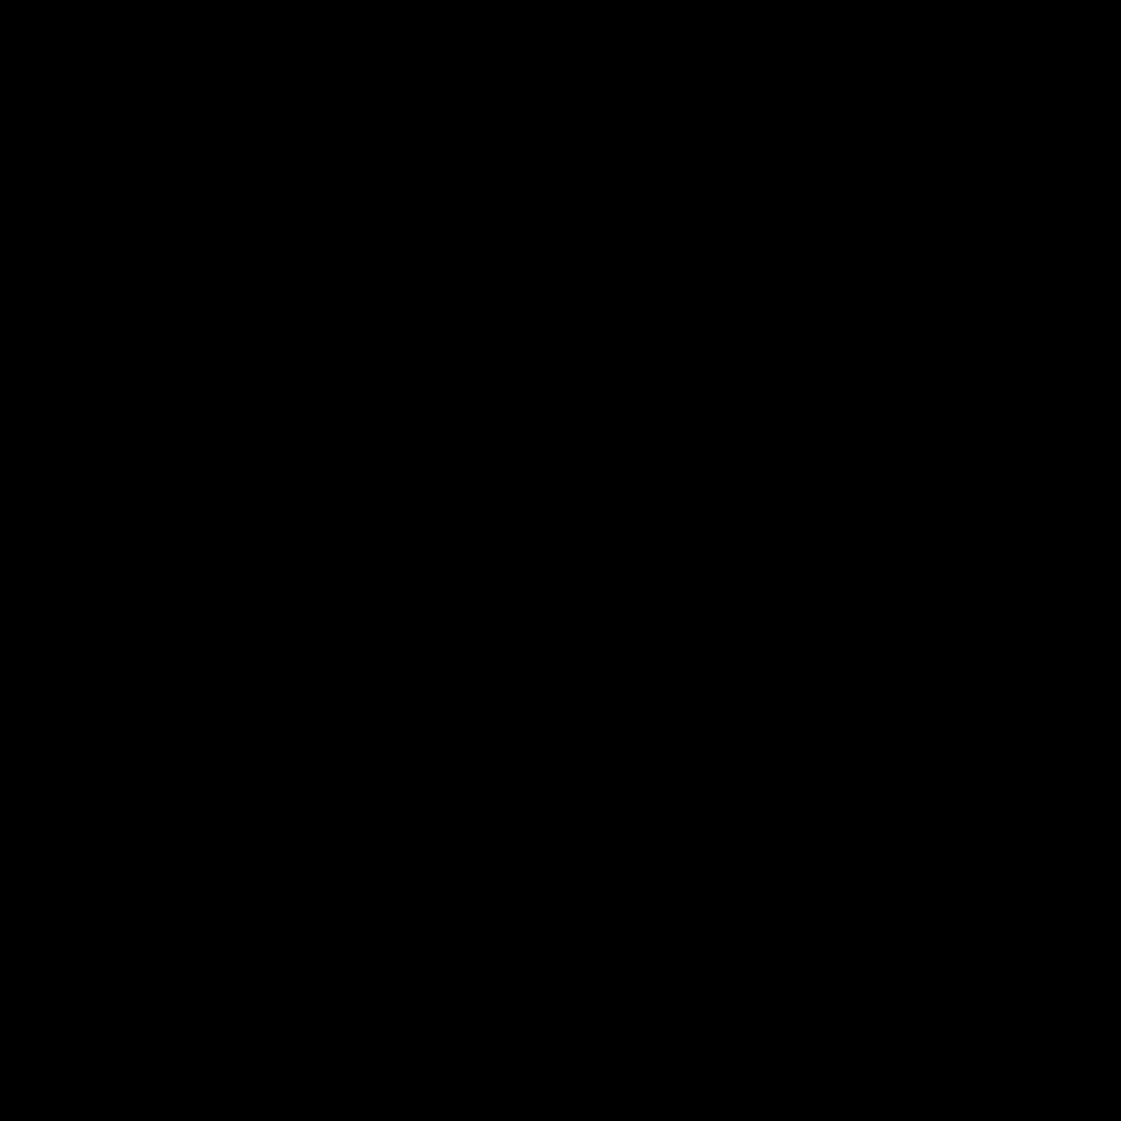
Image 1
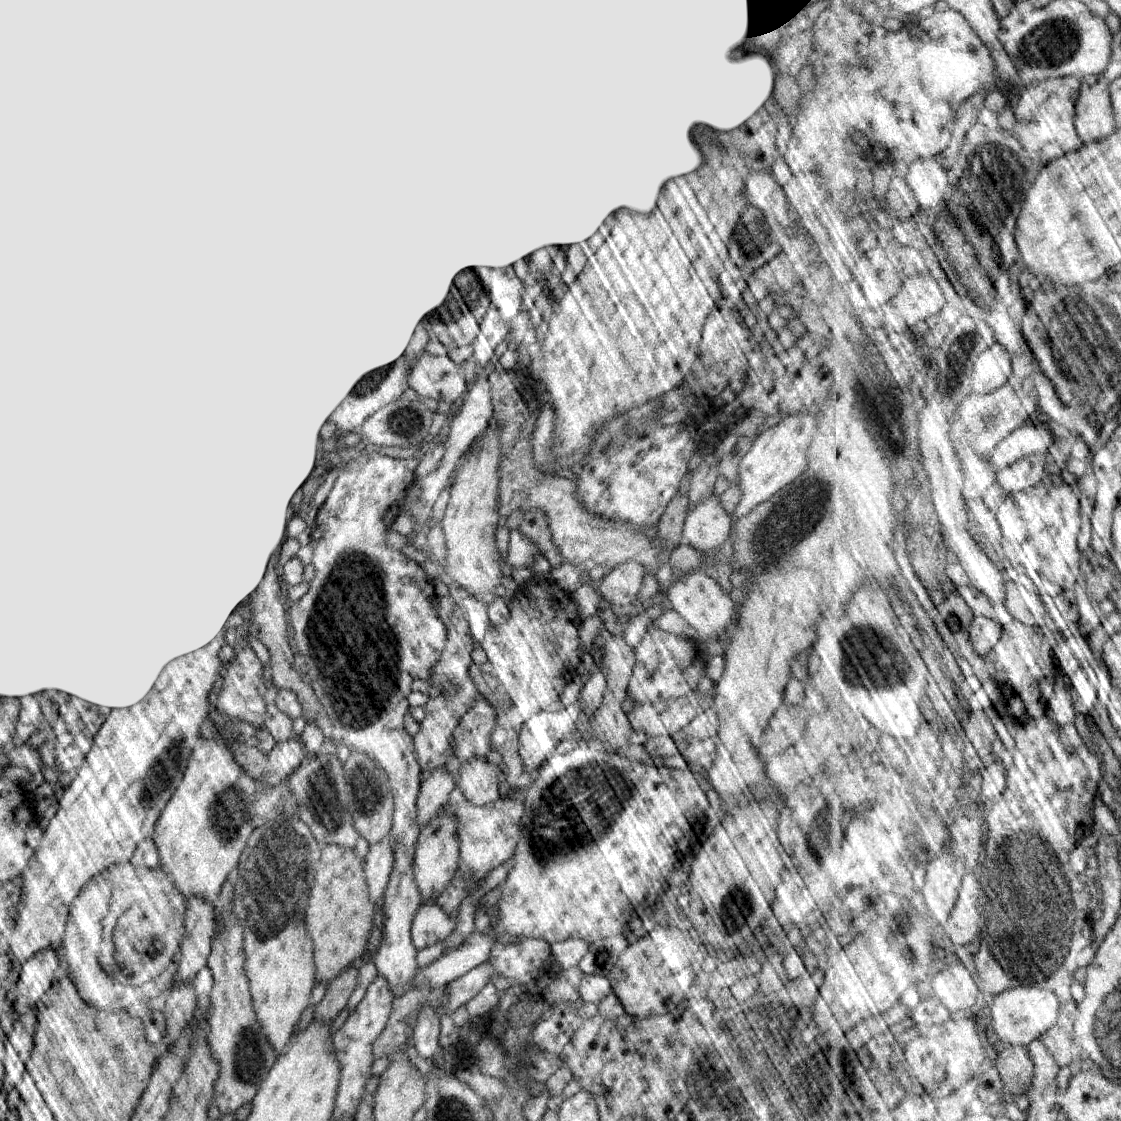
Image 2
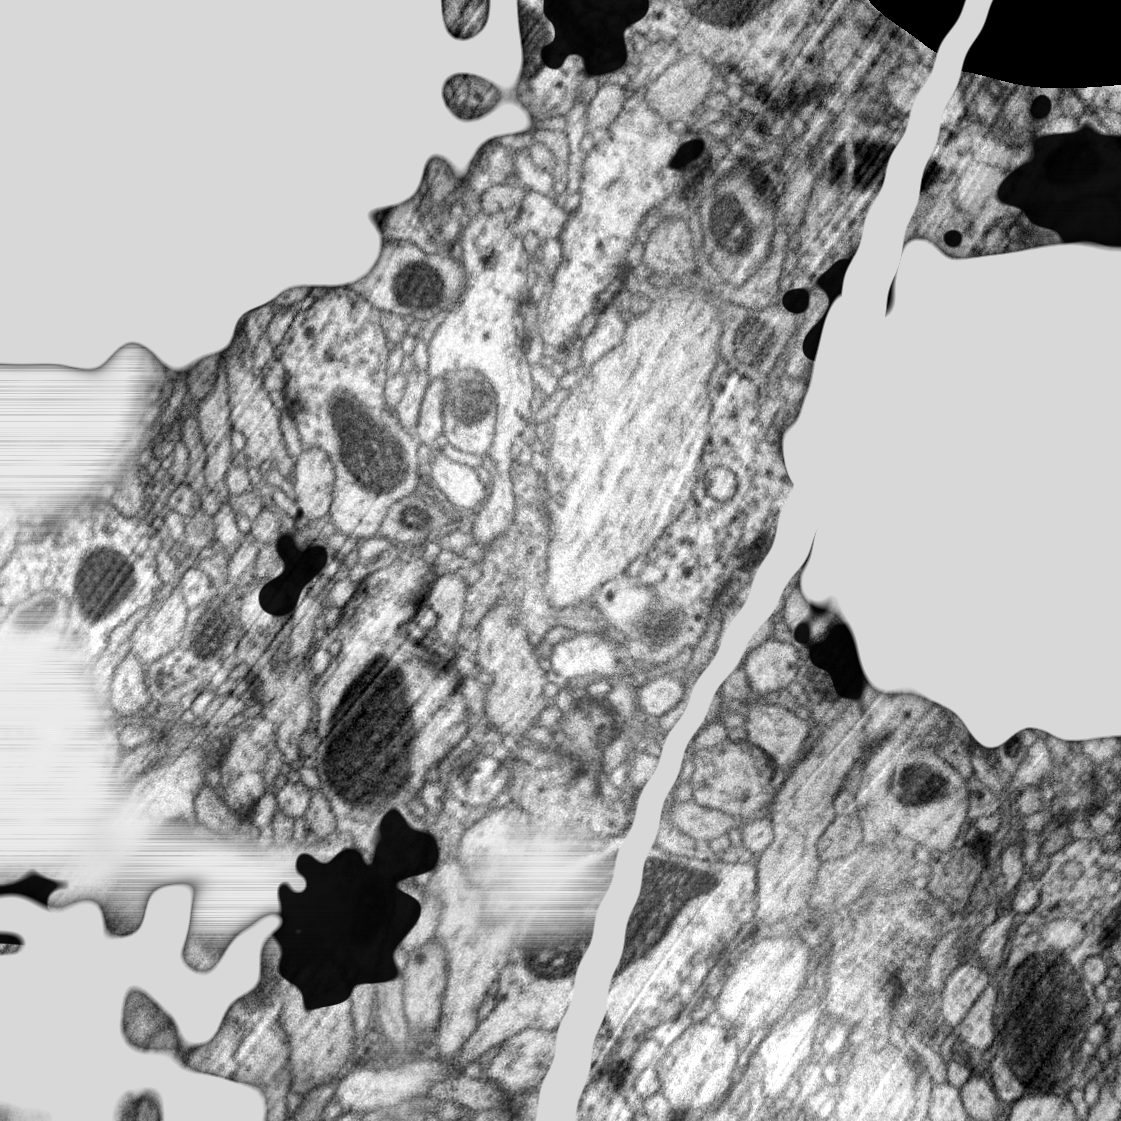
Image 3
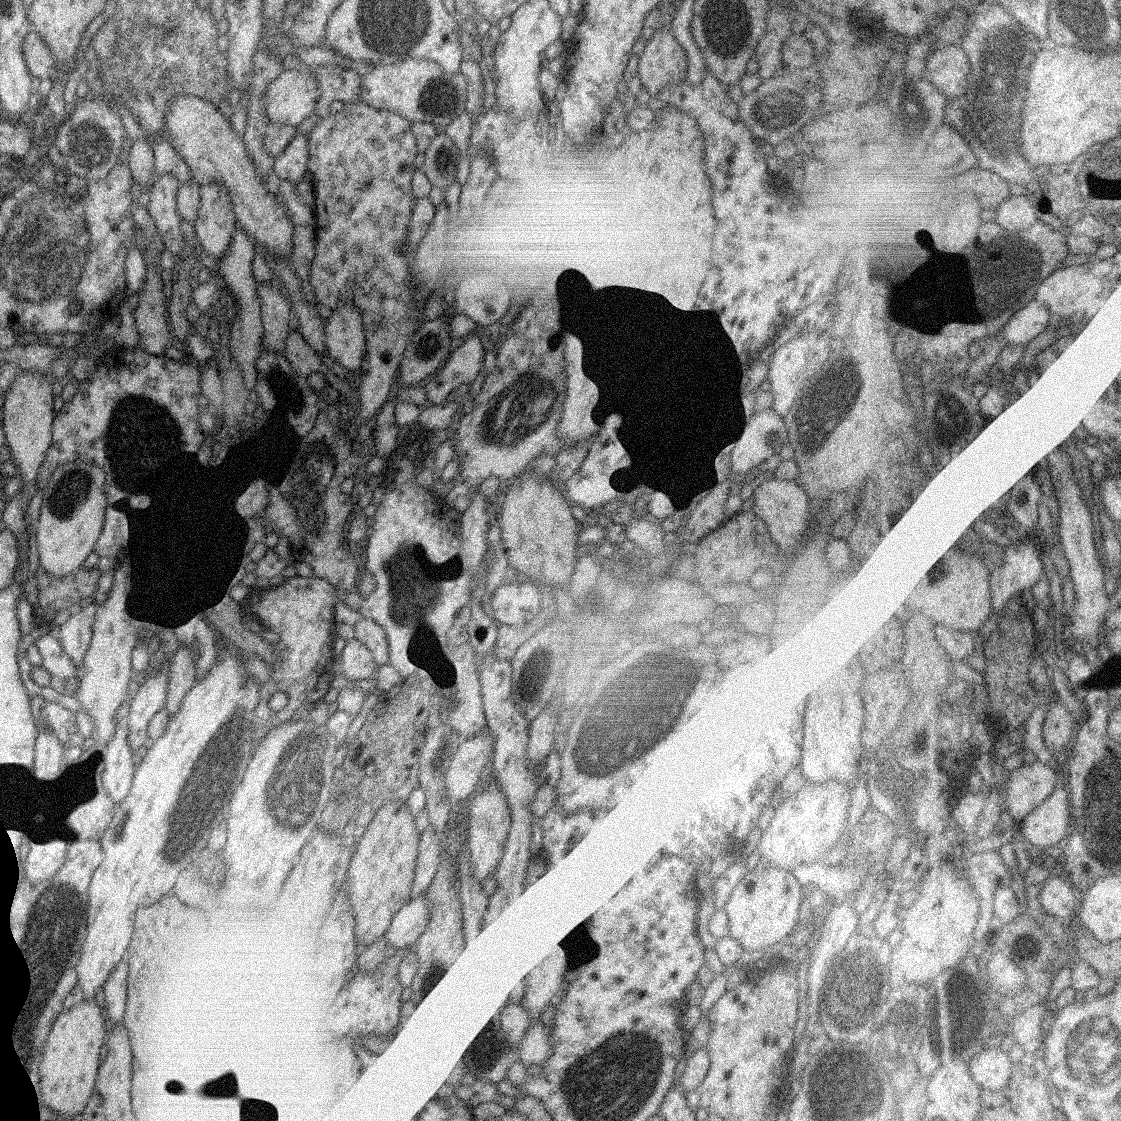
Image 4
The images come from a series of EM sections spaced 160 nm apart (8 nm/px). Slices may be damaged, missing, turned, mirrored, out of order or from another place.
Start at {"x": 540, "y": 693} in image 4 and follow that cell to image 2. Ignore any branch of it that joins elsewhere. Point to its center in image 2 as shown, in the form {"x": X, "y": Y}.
{"x": 472, "y": 738}

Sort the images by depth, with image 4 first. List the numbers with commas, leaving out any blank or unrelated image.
4, 3, 2

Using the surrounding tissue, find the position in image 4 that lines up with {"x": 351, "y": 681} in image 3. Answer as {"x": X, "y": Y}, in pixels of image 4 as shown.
{"x": 392, "y": 534}

